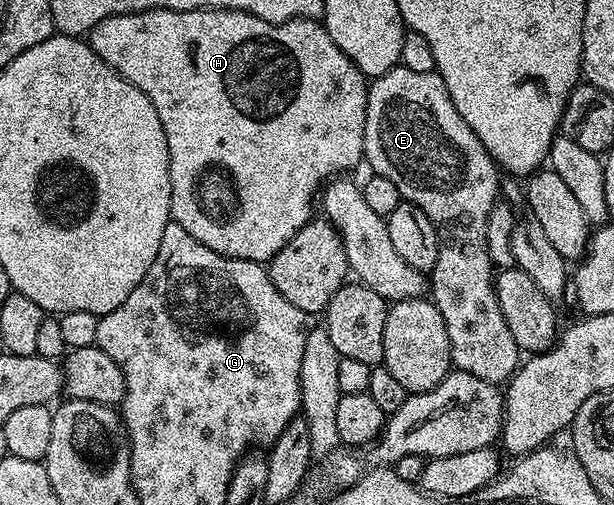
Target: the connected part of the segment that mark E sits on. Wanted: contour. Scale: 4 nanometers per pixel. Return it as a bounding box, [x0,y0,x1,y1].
[364,66,522,384]

